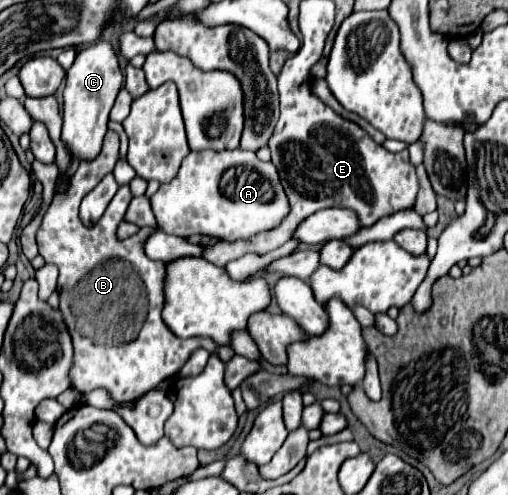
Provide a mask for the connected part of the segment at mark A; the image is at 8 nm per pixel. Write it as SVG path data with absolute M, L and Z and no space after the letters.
M191 151L175 179L163 183L151 197L159 229L179 237L211 235L221 241L249 239L261 231L275 229L289 213L289 199L279 183L275 165L259 161L253 151Z

